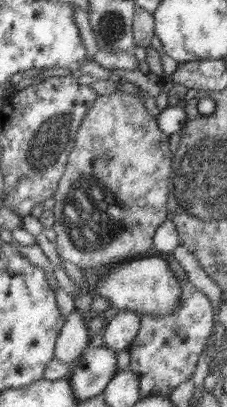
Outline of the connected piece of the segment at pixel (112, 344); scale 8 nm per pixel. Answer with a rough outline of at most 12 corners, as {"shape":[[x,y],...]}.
{"shape":[[119,310],[103,328],[102,345],[127,349],[139,331],[137,311]]}

